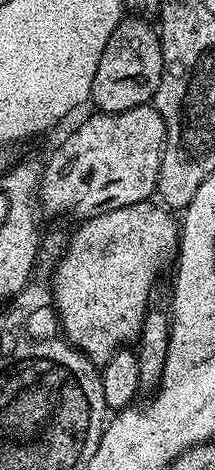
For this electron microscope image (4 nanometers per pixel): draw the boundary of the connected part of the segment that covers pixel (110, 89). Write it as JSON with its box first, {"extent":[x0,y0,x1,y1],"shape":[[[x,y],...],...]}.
{"extent":[91,18,163,112],"shape":[[[124,18],[109,34],[105,50],[101,50],[101,62],[97,62],[97,74],[93,74],[91,87],[92,105],[101,112],[124,112],[133,106],[151,104],[163,73],[163,47],[158,31],[146,28],[139,18]]]}

